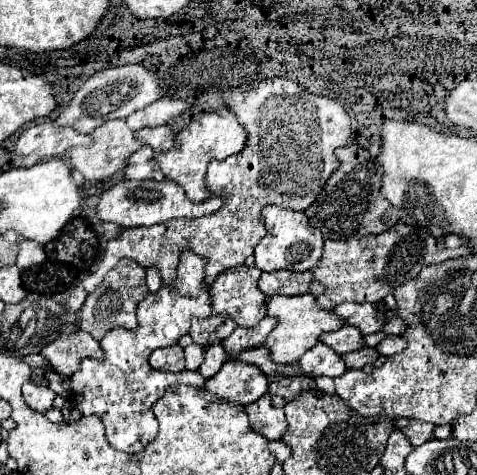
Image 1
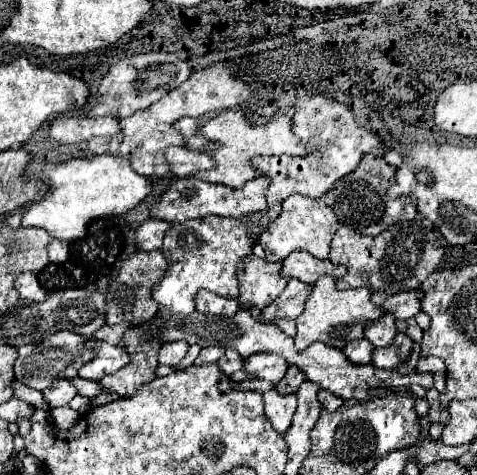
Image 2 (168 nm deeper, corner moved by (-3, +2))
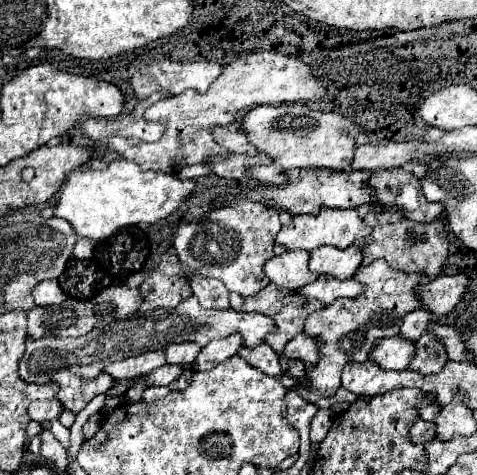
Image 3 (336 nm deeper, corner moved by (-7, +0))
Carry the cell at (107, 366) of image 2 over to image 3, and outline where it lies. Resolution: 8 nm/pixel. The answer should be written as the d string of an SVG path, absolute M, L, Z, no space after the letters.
M150 351L150 353L142 353L138 357L128 357L124 361L112 363L102 373L114 375L114 379L132 379L138 375L146 375L146 373L162 367L164 363L166 363L164 351Z

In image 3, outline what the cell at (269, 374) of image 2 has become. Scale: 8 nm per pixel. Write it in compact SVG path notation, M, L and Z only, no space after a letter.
M298 335L296 339L292 339L286 349L280 353L280 357L288 357L288 359L298 359L306 365L314 365L318 359L318 347L314 339L308 339L308 335Z

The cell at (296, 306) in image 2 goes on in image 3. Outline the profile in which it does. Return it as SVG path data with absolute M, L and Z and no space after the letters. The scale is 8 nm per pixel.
M318 275L316 281L300 287L296 293L306 299L316 299L322 305L330 305L336 297L356 297L358 293L362 293L362 289L362 283L354 279L340 281L330 275Z

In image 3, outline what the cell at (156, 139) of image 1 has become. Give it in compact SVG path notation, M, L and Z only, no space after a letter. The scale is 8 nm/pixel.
M232 125L232 127L216 127L216 131L212 131L212 137L216 139L216 143L220 143L230 153L256 155L256 149L246 141L242 129L236 127L236 125Z

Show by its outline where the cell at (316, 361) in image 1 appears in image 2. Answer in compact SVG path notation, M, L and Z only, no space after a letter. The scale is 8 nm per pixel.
M360 339L360 341L352 341L346 345L344 353L348 355L348 359L356 365L366 365L372 361L372 353L374 353L374 345L366 339Z

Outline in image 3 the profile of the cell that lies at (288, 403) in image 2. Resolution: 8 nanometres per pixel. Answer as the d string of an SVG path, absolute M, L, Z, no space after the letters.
M294 391L286 393L286 403L288 403L286 419L300 435L300 455L304 455L308 459L308 453L310 453L310 435L308 435L310 433L310 421L314 417L314 413L318 411L318 407L314 403L298 397Z

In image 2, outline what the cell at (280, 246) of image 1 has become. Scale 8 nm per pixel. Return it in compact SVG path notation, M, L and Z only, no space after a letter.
M294 193L282 203L282 213L278 215L278 219L266 225L258 241L262 243L268 261L282 261L288 257L288 253L298 251L298 249L306 249L320 259L328 259L330 241L334 233L338 231L338 227L340 223L336 219L336 213L328 205L324 205L322 199L312 199L312 197Z

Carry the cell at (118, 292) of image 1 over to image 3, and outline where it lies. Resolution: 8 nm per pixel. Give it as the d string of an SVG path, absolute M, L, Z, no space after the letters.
M166 251L162 255L156 269L140 285L140 295L140 313L148 313L154 309L174 309L182 299L190 297L188 281L182 275L180 261L172 251Z

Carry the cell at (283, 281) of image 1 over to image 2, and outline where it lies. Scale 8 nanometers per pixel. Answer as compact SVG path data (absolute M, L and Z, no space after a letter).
M294 251L284 259L284 275L288 277L296 277L304 283L314 283L318 277L322 275L332 275L336 279L340 279L346 273L344 265L334 265L330 259L318 259L310 253L302 251Z

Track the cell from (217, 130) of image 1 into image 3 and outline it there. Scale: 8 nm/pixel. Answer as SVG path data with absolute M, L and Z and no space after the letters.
M282 103L278 107L254 107L246 111L240 121L244 135L258 149L258 153L268 155L270 165L248 167L246 175L260 183L284 183L282 173L288 169L320 167L320 169L346 169L354 157L354 139L358 127L338 113L324 113L310 109L306 103Z

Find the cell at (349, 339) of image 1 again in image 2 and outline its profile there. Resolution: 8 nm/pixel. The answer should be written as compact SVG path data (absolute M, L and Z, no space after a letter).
M382 317L382 321L376 321L376 325L368 325L368 329L364 331L364 337L368 341L372 341L372 345L376 347L388 347L392 345L394 337L396 337L398 329L396 329L396 317Z

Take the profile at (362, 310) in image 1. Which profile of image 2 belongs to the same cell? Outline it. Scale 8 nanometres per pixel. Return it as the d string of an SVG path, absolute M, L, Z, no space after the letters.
M420 289L400 291L392 297L386 297L382 307L386 309L386 313L394 315L396 319L408 319L408 317L414 317L422 311L422 307L420 307L422 297L424 297L424 293Z

